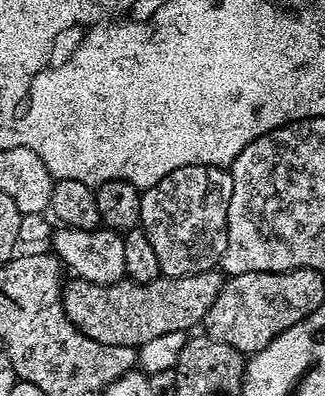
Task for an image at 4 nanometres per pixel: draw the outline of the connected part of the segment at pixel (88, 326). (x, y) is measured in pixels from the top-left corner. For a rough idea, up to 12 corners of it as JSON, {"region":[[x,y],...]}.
{"region":[[224,274],[63,286],[83,336],[135,349],[206,318]]}

